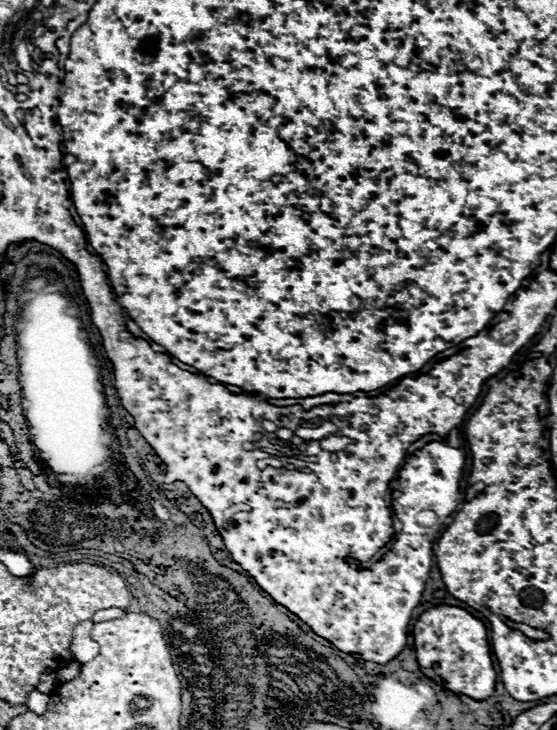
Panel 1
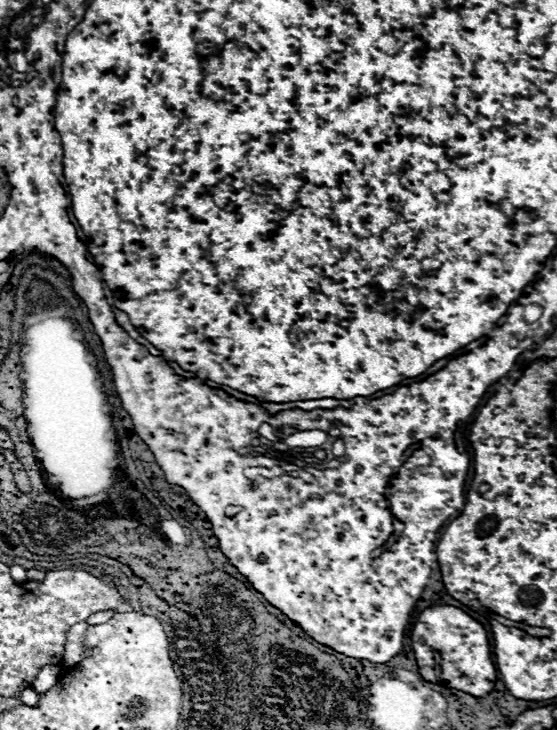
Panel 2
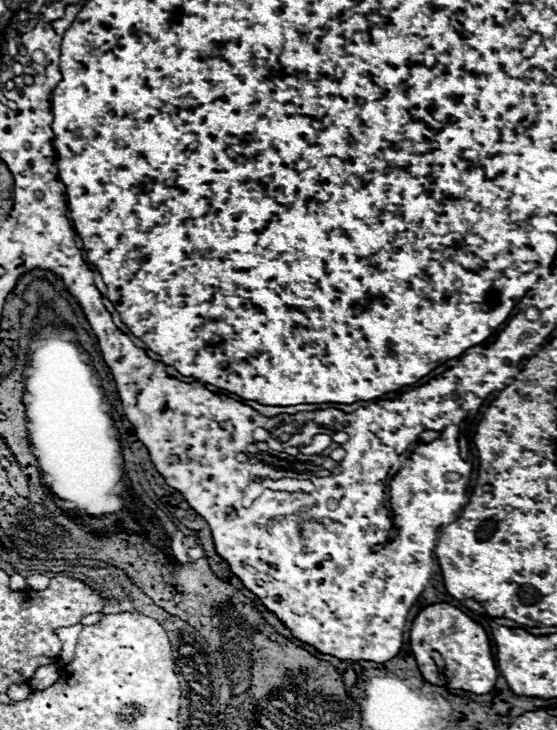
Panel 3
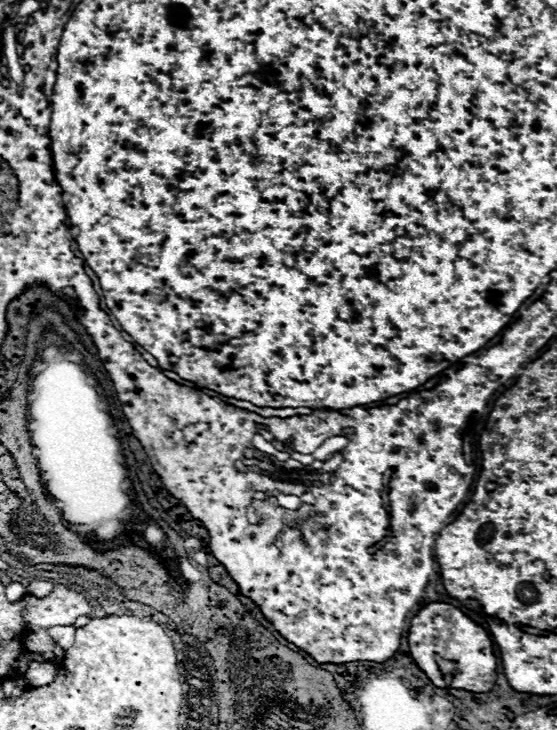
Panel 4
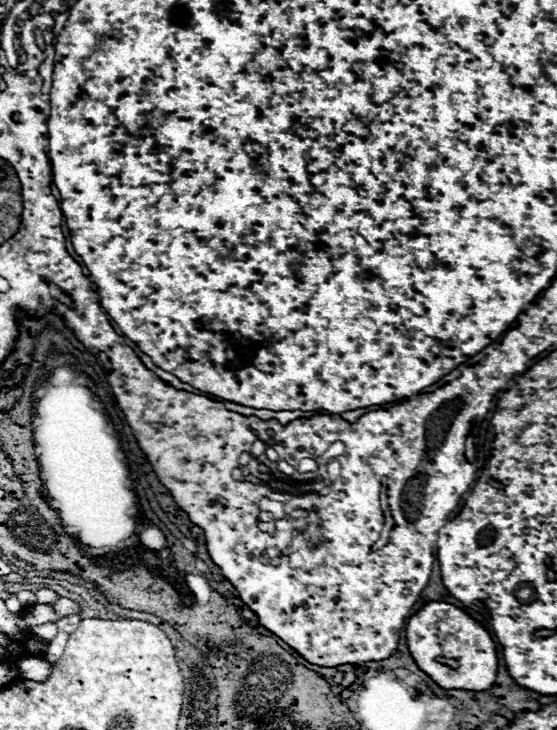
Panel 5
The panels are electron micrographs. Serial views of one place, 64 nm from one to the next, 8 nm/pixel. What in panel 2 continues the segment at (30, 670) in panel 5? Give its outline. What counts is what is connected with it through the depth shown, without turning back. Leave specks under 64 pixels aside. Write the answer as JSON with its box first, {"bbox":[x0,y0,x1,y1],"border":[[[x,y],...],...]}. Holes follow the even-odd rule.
{"bbox":[32,666,60,694],"border":[[[44,666],[38,672],[38,676],[36,676],[34,684],[32,684],[32,690],[40,692],[40,694],[48,692],[58,682],[58,676],[60,676],[60,668],[58,666]]]}

